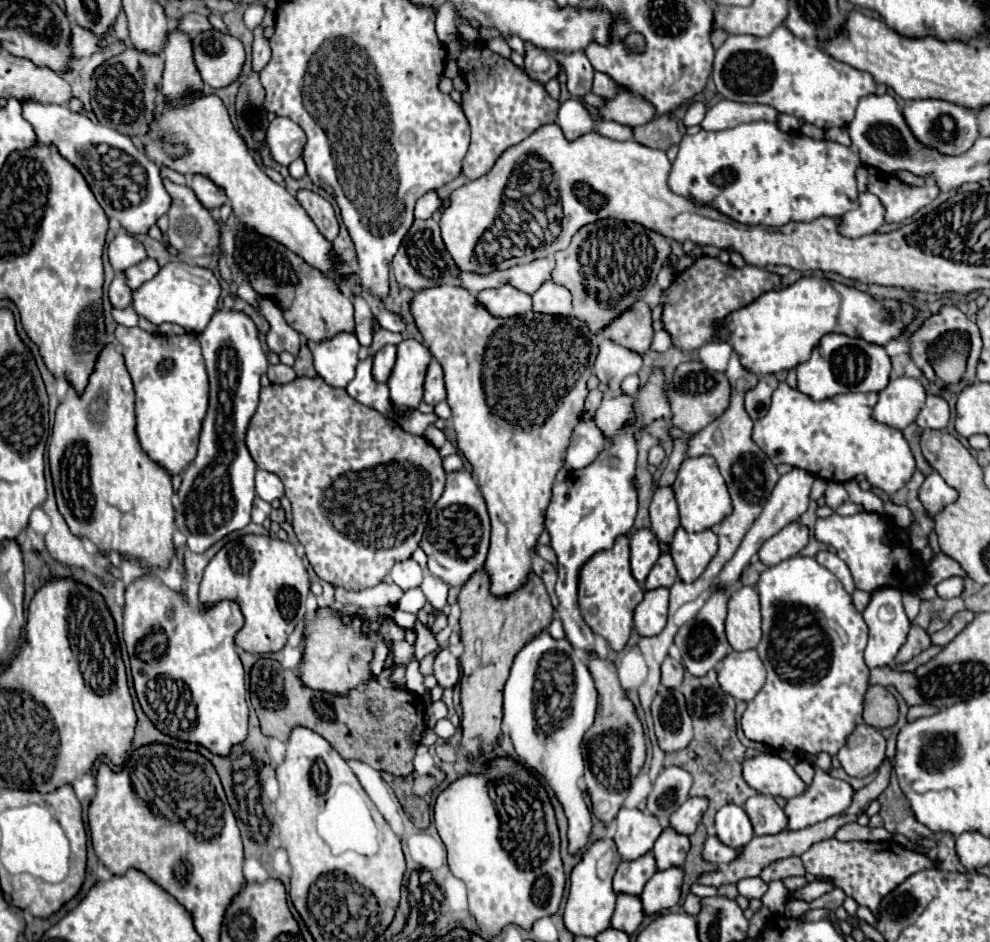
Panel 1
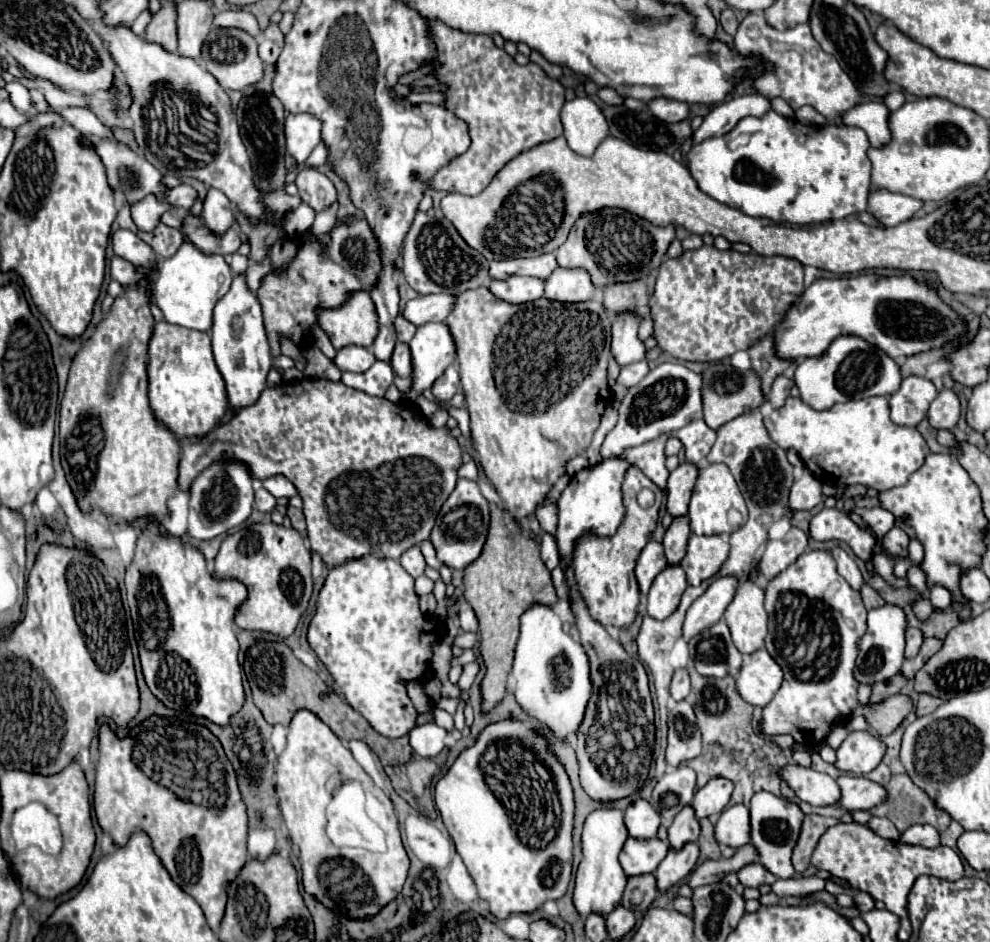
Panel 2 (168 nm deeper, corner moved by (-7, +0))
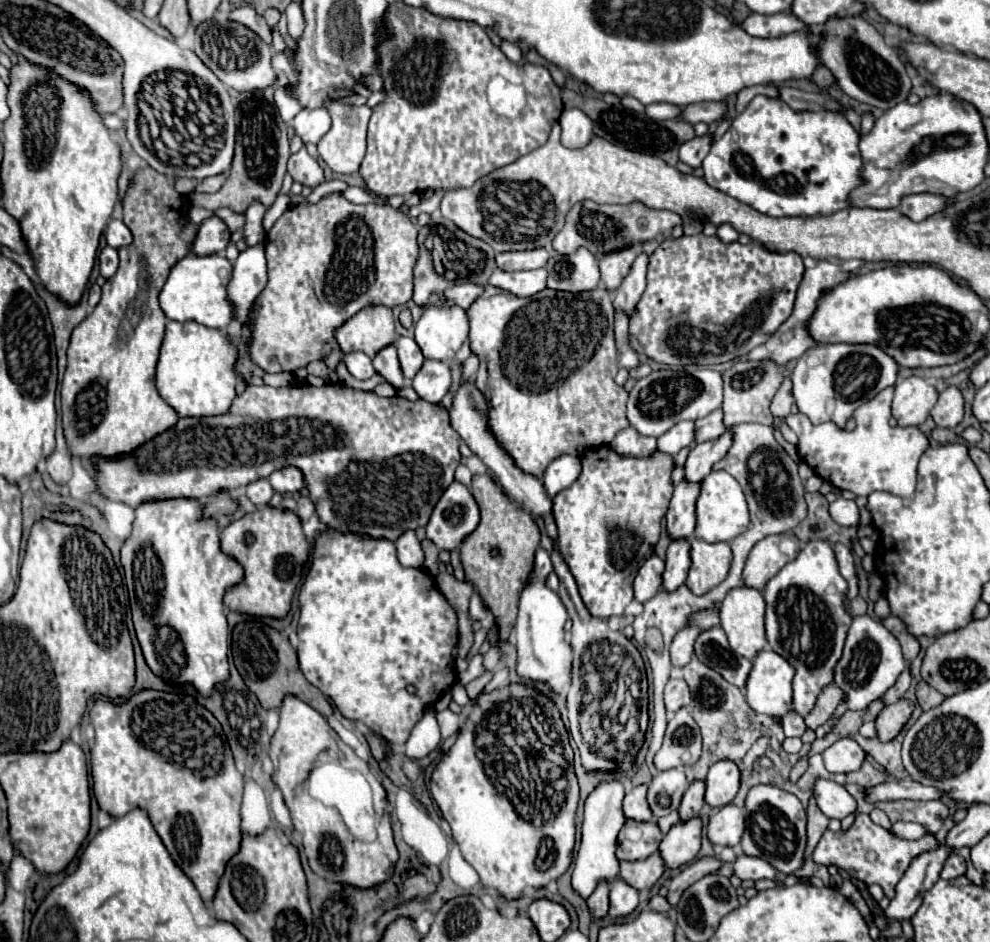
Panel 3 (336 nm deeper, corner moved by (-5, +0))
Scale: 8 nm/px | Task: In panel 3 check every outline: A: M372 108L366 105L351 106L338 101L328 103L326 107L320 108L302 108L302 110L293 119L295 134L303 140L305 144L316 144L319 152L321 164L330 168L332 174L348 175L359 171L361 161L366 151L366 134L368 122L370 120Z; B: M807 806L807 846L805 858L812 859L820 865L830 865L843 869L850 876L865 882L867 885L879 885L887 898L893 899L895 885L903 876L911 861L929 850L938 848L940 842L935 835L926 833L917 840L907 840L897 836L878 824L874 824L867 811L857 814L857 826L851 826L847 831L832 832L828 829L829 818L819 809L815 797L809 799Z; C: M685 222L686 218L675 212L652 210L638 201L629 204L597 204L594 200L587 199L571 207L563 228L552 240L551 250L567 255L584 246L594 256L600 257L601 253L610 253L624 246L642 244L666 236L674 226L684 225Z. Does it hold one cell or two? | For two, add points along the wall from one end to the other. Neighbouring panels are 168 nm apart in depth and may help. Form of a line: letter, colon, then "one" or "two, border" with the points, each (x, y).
A: two, border (326, 106), (331, 118), (331, 125), (316, 145)
B: two, border (828, 829), (818, 839), (816, 846), (811, 852), (812, 856)
C: one

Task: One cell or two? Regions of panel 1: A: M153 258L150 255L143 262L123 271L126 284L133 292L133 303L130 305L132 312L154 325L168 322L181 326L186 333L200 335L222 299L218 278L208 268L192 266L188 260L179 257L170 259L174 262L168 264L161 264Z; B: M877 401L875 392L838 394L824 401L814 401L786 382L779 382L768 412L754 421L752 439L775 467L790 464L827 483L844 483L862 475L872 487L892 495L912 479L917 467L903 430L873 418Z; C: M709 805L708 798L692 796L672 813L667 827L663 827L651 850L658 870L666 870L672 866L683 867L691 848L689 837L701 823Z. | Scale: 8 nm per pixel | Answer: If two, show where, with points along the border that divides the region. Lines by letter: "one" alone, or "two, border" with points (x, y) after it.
A: two, border (161, 264), (156, 272), (133, 293)
B: one
C: two, border (668, 825), (671, 825), (688, 837)

